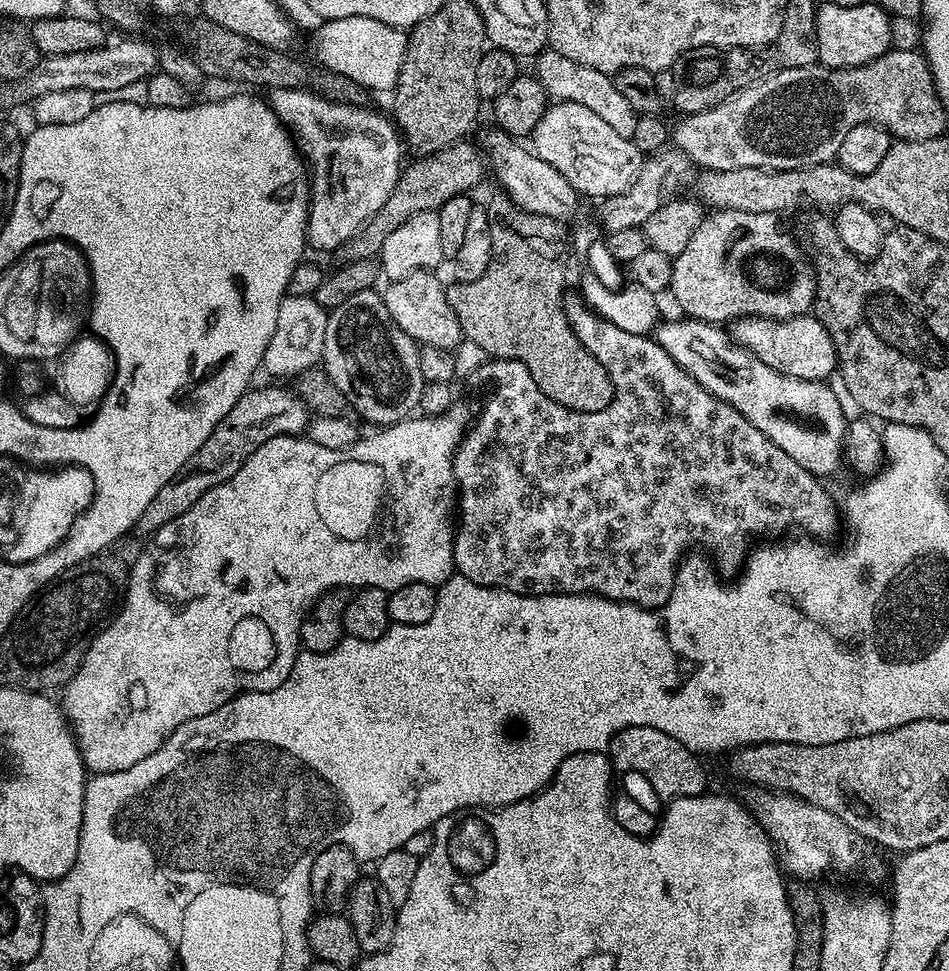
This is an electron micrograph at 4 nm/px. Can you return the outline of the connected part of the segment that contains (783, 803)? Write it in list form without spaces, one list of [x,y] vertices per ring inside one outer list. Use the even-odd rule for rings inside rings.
[[[748,786],[743,790],[743,803],[773,840],[781,865],[796,875],[793,877],[812,878],[808,876],[820,876],[831,869],[834,814],[806,802],[800,796],[792,796],[789,792],[777,792],[759,786]]]

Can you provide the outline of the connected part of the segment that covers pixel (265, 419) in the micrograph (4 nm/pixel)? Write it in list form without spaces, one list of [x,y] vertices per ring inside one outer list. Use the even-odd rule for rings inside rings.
[[[291,387],[255,388],[245,392],[242,398],[238,398],[234,410],[230,410],[230,414],[226,414],[226,418],[222,418],[222,422],[214,426],[214,434],[210,434],[210,438],[202,442],[200,449],[190,458],[187,469],[175,480],[162,486],[154,502],[146,508],[142,518],[137,522],[135,526],[137,533],[151,534],[166,526],[166,522],[186,514],[186,510],[190,510],[194,502],[202,498],[202,494],[234,478],[234,474],[242,470],[246,458],[250,458],[250,454],[254,454],[258,446],[270,442],[270,438],[299,436],[309,427],[309,410]]]

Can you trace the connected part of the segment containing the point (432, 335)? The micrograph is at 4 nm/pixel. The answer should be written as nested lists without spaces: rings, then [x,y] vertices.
[[[429,270],[426,272],[415,272],[401,280],[391,281],[387,285],[389,288],[383,289],[382,292],[384,305],[386,310],[390,310],[391,323],[398,325],[406,334],[410,334],[410,338],[416,341],[417,345],[452,350],[462,340],[460,323],[448,301],[445,285],[440,285],[440,280],[436,275],[435,271]]]

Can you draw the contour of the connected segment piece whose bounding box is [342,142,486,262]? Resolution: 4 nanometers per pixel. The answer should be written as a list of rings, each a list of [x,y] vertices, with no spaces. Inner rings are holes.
[[[461,142],[445,148],[443,152],[417,159],[417,164],[412,164],[409,168],[407,165],[401,171],[400,181],[394,186],[392,196],[386,198],[382,210],[378,210],[378,214],[368,220],[359,234],[348,240],[342,249],[343,255],[348,255],[347,259],[352,262],[379,257],[382,242],[386,242],[389,234],[398,226],[402,226],[402,222],[414,218],[420,212],[437,213],[443,204],[450,202],[450,198],[471,193],[471,188],[478,187],[484,180],[486,156],[475,143],[468,143]]]

